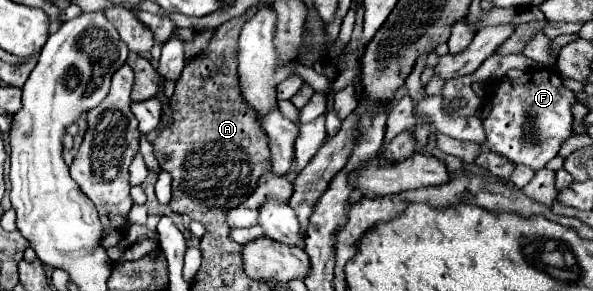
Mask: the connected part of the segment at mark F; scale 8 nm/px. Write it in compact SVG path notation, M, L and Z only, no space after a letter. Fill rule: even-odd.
M534 67L524 71L522 77L500 77L492 85L490 113L482 121L486 143L484 147L504 155L516 165L542 169L552 157L558 155L562 143L572 135L572 103L576 95L562 85L562 77L548 67Z

